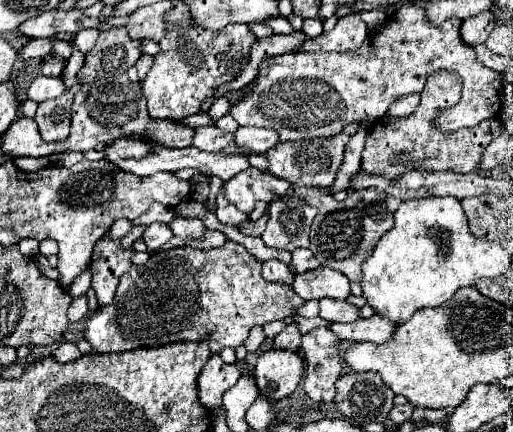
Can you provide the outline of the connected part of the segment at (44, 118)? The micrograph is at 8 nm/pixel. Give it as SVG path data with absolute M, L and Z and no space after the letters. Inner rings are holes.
M65 91L57 99L49 99L39 103L35 121L39 125L39 133L45 141L61 141L69 133L71 125L71 105L73 105L73 91Z

